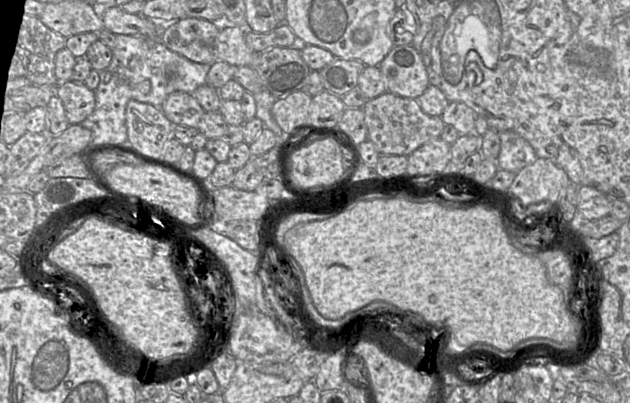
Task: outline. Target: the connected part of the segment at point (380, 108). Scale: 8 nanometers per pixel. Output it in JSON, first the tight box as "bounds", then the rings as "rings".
{"bounds":[362,92,445,156],"rings":[[[390,92],[368,99],[362,108],[368,130],[368,140],[381,155],[409,156],[423,144],[440,138],[445,123],[440,117],[424,113],[416,99],[403,98]]]}

